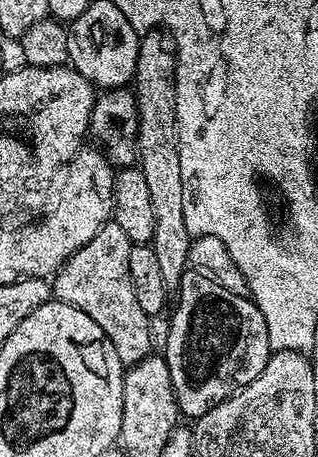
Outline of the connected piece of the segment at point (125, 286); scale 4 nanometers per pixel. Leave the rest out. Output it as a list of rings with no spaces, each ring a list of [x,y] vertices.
[[[107,222],[51,279],[52,298],[58,303],[70,303],[83,309],[83,313],[87,313],[87,317],[91,317],[91,321],[95,321],[95,325],[107,333],[107,341],[115,345],[115,353],[119,353],[121,366],[126,369],[146,359],[154,350],[153,331],[149,328],[151,316],[143,313],[135,297],[135,289],[131,286],[127,257],[131,257],[133,246],[127,233],[123,233],[117,223]]]

